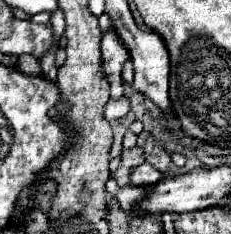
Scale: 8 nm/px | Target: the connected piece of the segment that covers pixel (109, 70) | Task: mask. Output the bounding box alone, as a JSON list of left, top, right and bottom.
[102,29,130,99]

